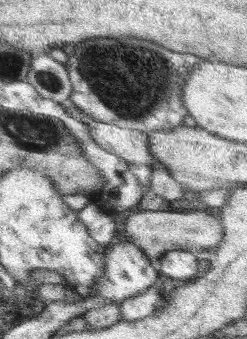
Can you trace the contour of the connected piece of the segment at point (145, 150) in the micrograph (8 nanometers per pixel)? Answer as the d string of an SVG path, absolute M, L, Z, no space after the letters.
M97 120L85 126L99 147L124 159L127 170L139 180L140 187L148 191L153 169L158 164L149 148L149 136L142 131L125 130Z

